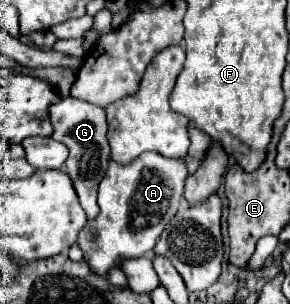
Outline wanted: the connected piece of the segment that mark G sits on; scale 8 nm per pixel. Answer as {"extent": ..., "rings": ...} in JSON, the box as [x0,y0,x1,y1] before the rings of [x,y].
{"extent":[50,96,110,218],"rings":[[[72,96],[62,98],[58,104],[50,106],[50,120],[54,124],[54,134],[52,138],[56,138],[58,142],[66,144],[70,150],[70,156],[64,164],[66,174],[72,178],[74,188],[80,196],[80,202],[88,214],[88,218],[96,218],[98,216],[98,184],[104,178],[108,164],[110,164],[110,146],[108,146],[108,138],[106,138],[106,118],[104,118],[104,108],[90,104],[86,100],[78,100]]]}

